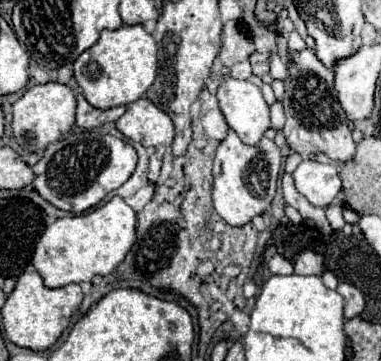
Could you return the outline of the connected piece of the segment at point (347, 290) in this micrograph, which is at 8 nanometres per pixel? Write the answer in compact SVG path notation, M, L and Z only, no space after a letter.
M340 284L336 290L346 300L346 304L344 304L344 318L346 320L358 316L364 310L364 296L362 296L362 292L356 286L352 286L352 284Z

